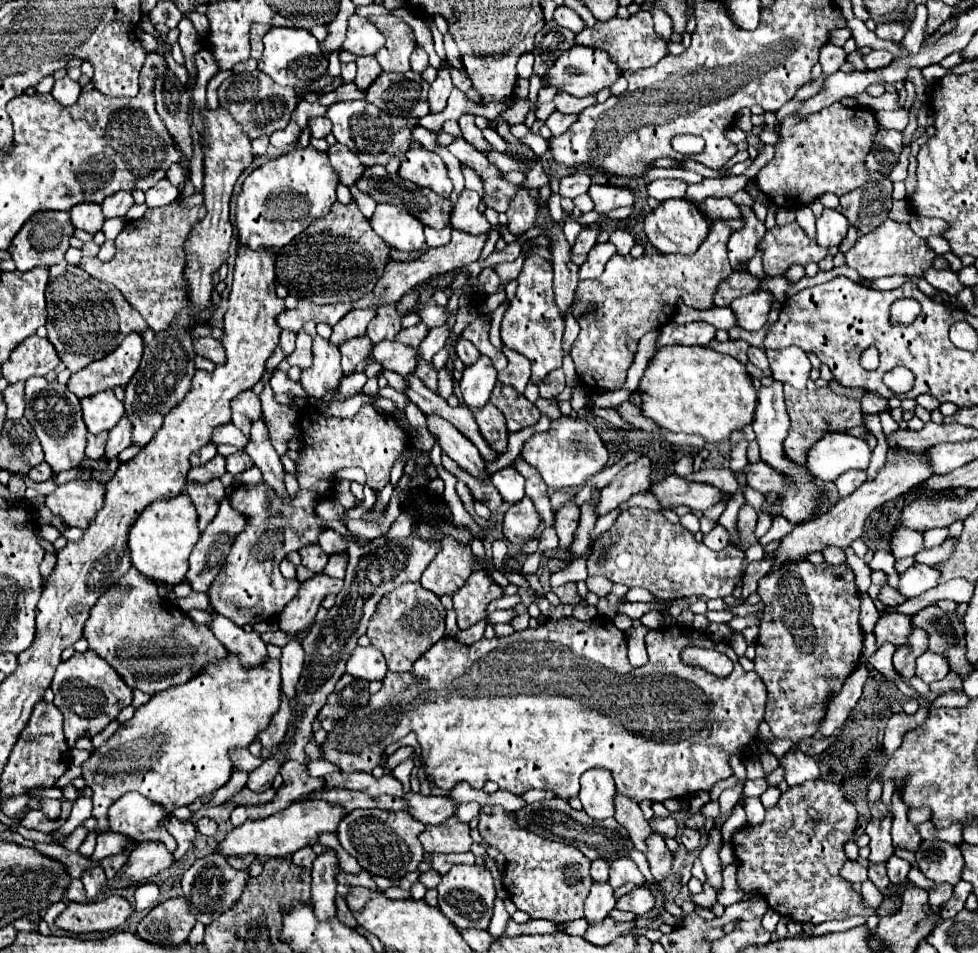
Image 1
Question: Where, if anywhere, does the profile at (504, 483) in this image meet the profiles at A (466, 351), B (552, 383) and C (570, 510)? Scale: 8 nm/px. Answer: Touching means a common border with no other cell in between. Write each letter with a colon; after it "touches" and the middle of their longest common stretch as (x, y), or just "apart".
A: apart
B: apart
C: apart

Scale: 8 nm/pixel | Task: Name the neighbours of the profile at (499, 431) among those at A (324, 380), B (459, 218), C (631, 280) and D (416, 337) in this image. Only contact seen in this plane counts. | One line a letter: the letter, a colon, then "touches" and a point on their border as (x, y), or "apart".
A: apart
B: apart
C: apart
D: apart

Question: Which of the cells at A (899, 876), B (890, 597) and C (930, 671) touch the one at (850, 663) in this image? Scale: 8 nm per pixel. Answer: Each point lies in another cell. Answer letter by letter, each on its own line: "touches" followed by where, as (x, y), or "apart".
A: apart
B: apart
C: apart

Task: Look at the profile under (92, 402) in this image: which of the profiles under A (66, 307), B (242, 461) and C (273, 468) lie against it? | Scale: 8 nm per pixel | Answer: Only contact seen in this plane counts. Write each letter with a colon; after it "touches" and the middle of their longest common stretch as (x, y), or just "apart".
A: apart
B: apart
C: apart

